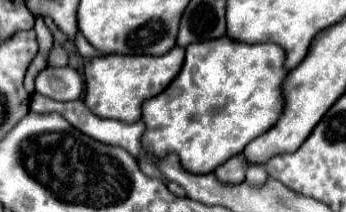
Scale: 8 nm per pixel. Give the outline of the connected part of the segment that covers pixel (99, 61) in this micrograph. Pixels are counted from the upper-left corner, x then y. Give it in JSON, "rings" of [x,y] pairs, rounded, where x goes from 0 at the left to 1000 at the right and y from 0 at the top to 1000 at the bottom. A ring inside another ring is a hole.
{"rings":[[[500,226],[465,264],[292,264],[246,302],[246,491],[292,557],[396,575],[408,491],[465,443],[517,349],[535,283],[535,226]]]}

